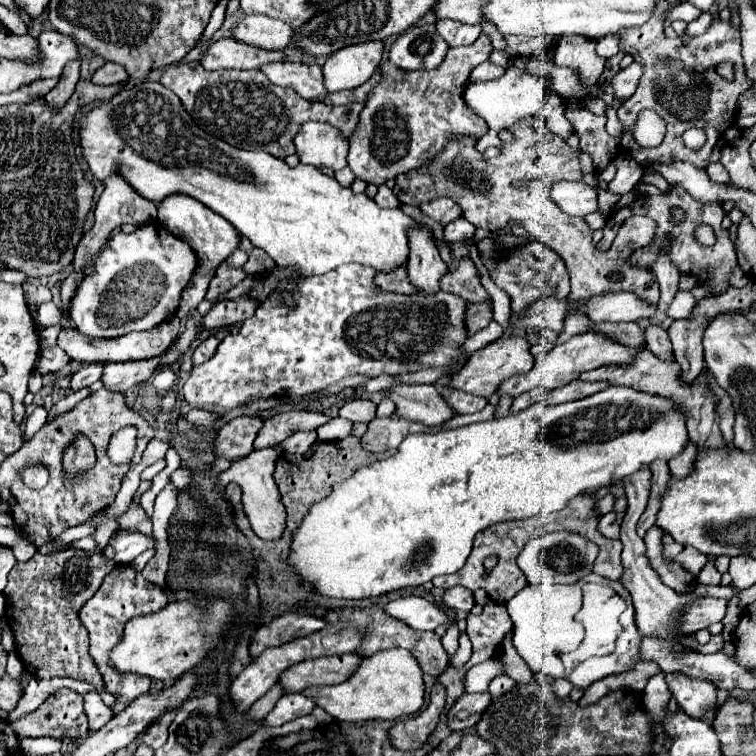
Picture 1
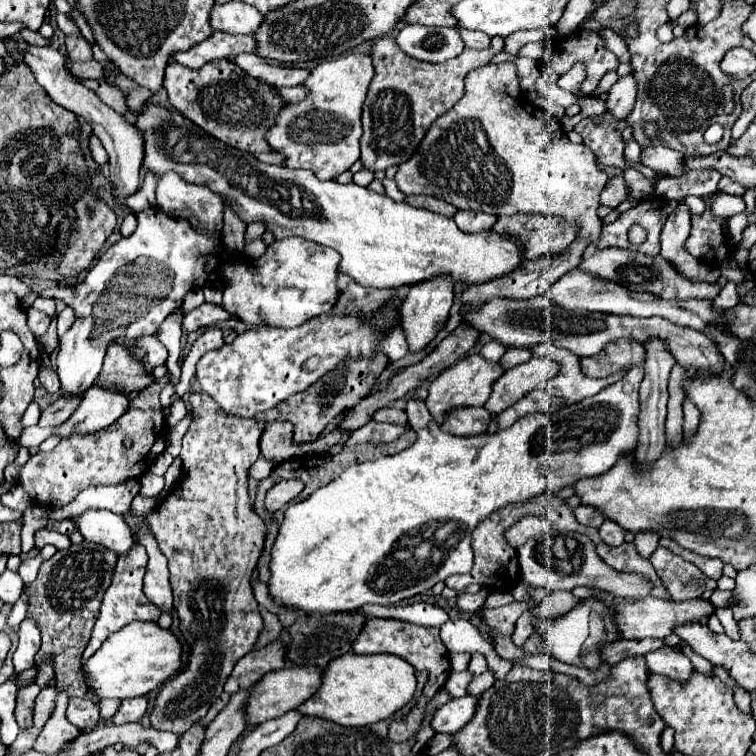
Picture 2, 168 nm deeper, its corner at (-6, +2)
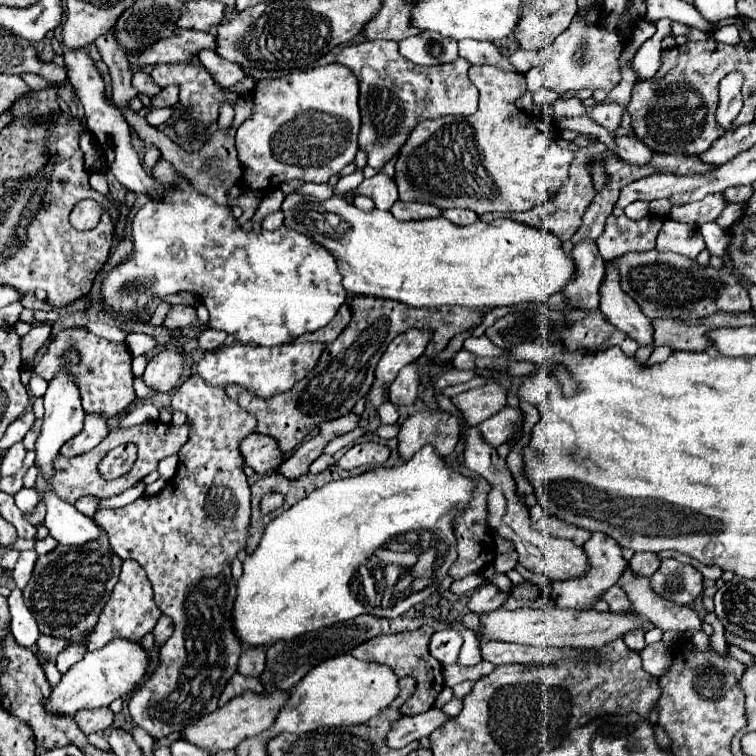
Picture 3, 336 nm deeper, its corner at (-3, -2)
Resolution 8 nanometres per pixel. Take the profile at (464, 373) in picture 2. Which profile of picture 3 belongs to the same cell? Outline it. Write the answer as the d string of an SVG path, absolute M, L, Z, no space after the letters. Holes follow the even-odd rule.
M445 409L421 411L405 419L399 431L399 453L403 459L413 457L425 443L437 447L439 455L449 457L459 443L459 425L461 419Z

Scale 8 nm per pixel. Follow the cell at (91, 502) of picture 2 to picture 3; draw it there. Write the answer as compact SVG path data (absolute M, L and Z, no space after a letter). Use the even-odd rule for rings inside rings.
M85 495L81 499L77 499L75 507L81 511L81 513L87 513L87 515L93 515L99 511L99 503L101 499L99 497L93 497L93 495Z

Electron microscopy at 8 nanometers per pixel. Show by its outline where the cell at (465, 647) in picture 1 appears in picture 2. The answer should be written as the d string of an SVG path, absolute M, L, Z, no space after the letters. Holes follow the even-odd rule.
M472 654L468 670L473 674L473 676L478 676L482 674L484 671L487 670L487 668L487 661L482 654Z

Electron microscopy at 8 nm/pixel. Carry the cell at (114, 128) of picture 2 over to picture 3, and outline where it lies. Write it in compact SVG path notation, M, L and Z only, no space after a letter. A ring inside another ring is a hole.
M163 107L163 109L153 109L151 111L151 125L153 127L159 127L161 123L165 123L169 117L171 117L171 107Z

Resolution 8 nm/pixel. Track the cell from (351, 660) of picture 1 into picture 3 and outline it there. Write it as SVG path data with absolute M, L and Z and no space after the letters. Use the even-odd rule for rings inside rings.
M289 691L287 693L243 693L243 697L235 697L231 699L227 705L219 707L217 711L209 713L207 717L201 717L195 725L189 725L183 731L183 737L193 743L199 745L205 751L217 753L221 749L233 749L237 747L241 741L245 741L247 737L255 737L267 729L271 729L271 725L275 723L275 717L279 715L279 711L283 709L283 705L289 701Z

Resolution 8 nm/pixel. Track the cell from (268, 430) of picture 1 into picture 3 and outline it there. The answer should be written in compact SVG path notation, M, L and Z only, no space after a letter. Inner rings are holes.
M253 433L243 441L241 455L245 463L261 475L269 471L277 471L279 465L285 461L283 451L279 449L279 443L273 437L267 437L261 433Z

